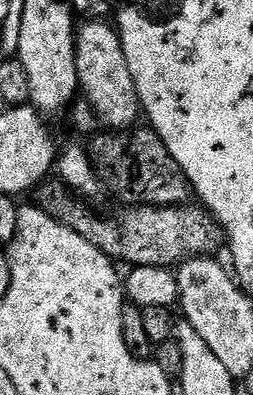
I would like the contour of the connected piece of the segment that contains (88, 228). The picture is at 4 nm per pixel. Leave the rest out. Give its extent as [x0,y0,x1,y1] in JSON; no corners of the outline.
[38,183,224,267]

